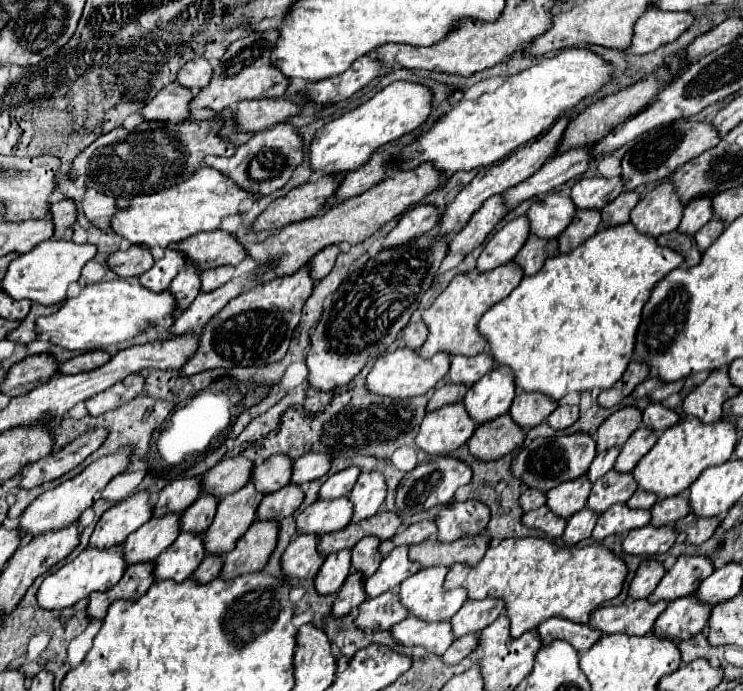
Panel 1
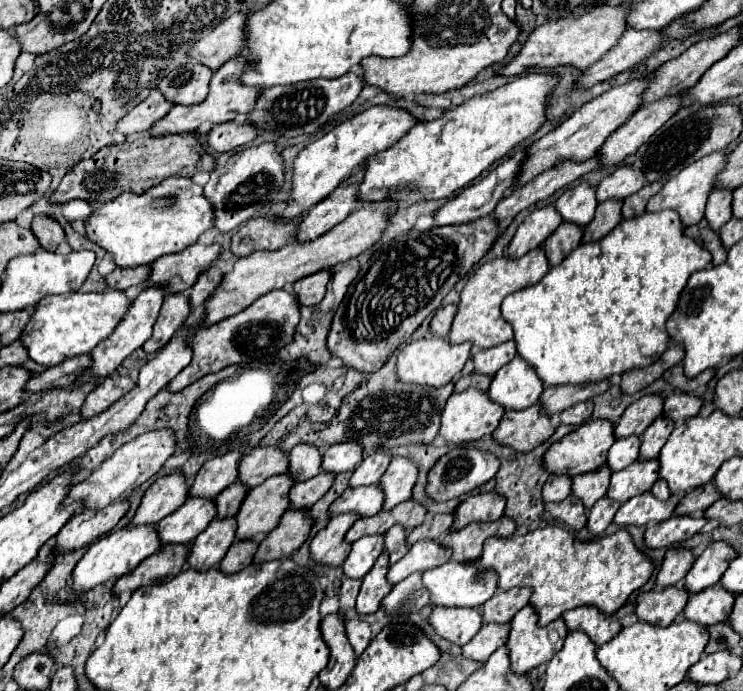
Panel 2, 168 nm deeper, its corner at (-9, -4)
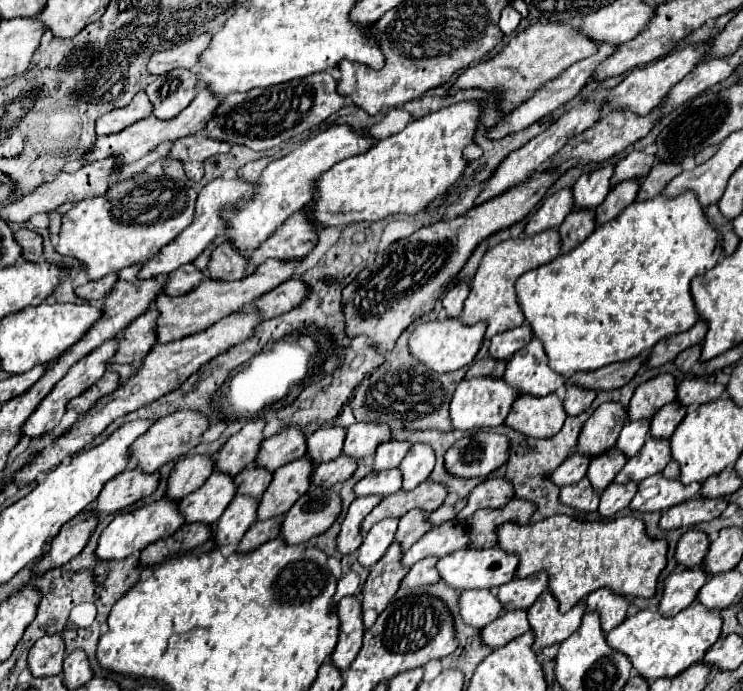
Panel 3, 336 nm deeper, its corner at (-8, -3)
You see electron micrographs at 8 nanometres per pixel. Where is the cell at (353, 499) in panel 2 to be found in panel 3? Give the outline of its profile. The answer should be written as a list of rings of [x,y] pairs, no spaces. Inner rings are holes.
[[[398,469],[372,471],[354,485],[354,495],[356,497],[368,497],[368,495],[388,497],[400,491],[400,487],[402,487],[402,477]]]

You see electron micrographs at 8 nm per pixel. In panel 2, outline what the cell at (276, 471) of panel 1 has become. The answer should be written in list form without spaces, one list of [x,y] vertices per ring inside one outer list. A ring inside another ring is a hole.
[[[297,444],[289,454],[289,472],[295,482],[309,480],[321,472],[323,452],[313,444]]]

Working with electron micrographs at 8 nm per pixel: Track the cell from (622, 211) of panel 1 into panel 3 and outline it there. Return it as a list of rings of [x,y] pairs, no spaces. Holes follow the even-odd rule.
[[[654,165],[652,171],[648,173],[648,177],[642,179],[636,199],[650,201],[650,199],[658,197],[662,193],[662,189],[666,187],[666,183],[670,183],[670,179],[680,175],[680,171],[682,171],[680,165]]]

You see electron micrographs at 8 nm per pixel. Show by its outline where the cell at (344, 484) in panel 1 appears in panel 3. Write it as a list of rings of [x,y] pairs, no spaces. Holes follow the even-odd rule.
[[[386,441],[386,443],[382,443],[374,453],[372,471],[386,471],[386,469],[398,467],[398,463],[404,459],[408,449],[410,449],[408,441]]]

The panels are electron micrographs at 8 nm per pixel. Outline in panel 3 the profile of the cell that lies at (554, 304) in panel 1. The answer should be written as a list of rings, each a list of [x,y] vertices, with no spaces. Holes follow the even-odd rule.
[[[690,191],[680,195],[680,199],[662,199],[662,195],[660,195],[658,199],[650,199],[650,203],[634,201],[630,207],[626,207],[626,213],[618,215],[616,219],[612,219],[612,221],[608,221],[604,225],[598,225],[594,229],[594,233],[584,243],[574,247],[570,253],[558,255],[556,261],[524,273],[516,281],[516,297],[518,297],[518,305],[520,305],[522,313],[524,313],[524,317],[526,317],[526,321],[532,327],[532,335],[536,339],[540,339],[542,345],[544,345],[544,351],[548,355],[548,365],[550,365],[552,371],[556,371],[560,375],[578,373],[578,371],[594,371],[594,369],[606,367],[610,363],[634,359],[634,357],[642,355],[642,353],[648,353],[658,341],[662,341],[662,339],[666,339],[670,335],[688,331],[698,321],[698,313],[696,313],[696,307],[694,307],[694,301],[692,301],[692,295],[690,295],[690,281],[692,281],[692,277],[710,271],[718,263],[720,257],[722,257],[722,245],[720,245],[718,233],[706,223],[704,209],[698,205],[696,195],[690,193]]]

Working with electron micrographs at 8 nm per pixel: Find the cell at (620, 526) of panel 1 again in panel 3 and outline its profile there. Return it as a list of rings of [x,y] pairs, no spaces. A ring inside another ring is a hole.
[[[654,475],[644,479],[638,485],[638,493],[634,495],[632,503],[628,505],[632,511],[640,513],[654,513],[654,511],[664,511],[674,505],[680,505],[688,499],[694,499],[700,491],[700,483],[690,483],[682,485],[678,479],[668,481],[662,479],[662,475]]]

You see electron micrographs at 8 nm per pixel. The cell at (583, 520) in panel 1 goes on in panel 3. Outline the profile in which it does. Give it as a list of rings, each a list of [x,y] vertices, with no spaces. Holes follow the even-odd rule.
[[[612,483],[610,487],[606,487],[606,491],[602,491],[600,505],[598,505],[598,515],[604,517],[604,519],[612,517],[620,509],[628,507],[628,503],[634,495],[636,495],[636,483],[626,483],[626,485]]]

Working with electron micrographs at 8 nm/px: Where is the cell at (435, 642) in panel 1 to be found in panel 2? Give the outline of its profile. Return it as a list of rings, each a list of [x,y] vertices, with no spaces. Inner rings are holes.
[[[481,606],[477,608],[435,608],[429,622],[439,636],[451,640],[453,644],[465,646],[483,626]]]

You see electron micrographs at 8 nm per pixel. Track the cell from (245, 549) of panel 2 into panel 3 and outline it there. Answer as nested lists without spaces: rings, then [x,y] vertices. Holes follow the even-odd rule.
[[[272,517],[268,521],[256,521],[252,523],[252,527],[246,531],[246,535],[242,537],[240,545],[238,545],[238,553],[248,553],[254,551],[256,547],[264,545],[270,539],[276,539],[282,527],[282,517]]]

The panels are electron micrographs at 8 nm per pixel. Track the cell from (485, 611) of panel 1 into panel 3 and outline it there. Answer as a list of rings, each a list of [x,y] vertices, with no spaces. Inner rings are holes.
[[[546,573],[530,575],[530,579],[512,579],[496,589],[496,597],[502,605],[502,613],[530,607],[546,589]]]

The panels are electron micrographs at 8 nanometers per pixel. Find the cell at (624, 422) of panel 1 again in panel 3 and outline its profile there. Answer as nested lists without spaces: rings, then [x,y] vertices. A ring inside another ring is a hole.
[[[668,373],[658,375],[646,383],[642,383],[634,397],[630,399],[630,405],[626,409],[630,421],[638,419],[650,419],[656,411],[660,411],[662,405],[672,403],[676,399],[676,379]]]

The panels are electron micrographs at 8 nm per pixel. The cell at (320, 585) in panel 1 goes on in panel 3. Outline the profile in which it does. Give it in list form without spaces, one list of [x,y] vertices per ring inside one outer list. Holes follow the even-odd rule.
[[[384,519],[376,523],[364,537],[362,545],[358,547],[358,563],[364,567],[372,567],[394,541],[396,527],[398,527],[398,519]]]

